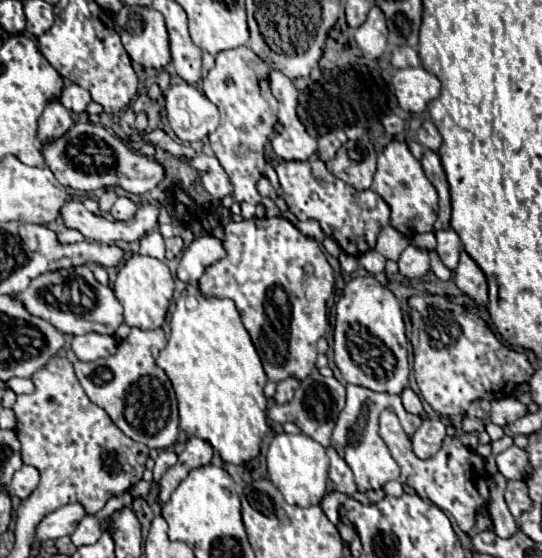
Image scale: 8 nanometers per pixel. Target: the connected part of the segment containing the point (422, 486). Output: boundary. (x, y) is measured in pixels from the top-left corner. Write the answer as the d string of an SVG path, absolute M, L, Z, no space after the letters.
M389 408L383 410L379 424L381 424L379 436L383 438L383 442L391 450L391 456L395 458L395 462L401 468L401 484L411 486L421 498L427 496L443 512L449 512L455 518L457 526L465 534L469 534L473 530L475 516L479 514L479 510L487 508L491 502L491 496L489 496L491 476L485 468L485 458L481 458L477 452L473 452L469 446L465 446L457 436L445 436L441 450L435 456L421 460L413 454L411 438L403 432L399 418L395 416L393 410L389 410Z

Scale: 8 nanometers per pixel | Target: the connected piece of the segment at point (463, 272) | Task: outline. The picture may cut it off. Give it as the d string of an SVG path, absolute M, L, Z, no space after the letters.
M461 252L459 268L455 270L455 282L457 286L475 302L487 304L487 278L483 276L483 270L467 256L467 252Z

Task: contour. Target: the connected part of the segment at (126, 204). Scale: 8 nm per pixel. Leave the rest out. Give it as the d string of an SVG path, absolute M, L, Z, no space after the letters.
M117 198L117 202L111 208L111 214L115 220L129 220L137 210L137 204L129 198Z

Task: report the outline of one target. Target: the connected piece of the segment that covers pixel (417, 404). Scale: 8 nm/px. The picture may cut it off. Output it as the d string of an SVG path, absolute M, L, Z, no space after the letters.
M405 388L401 392L401 398L403 398L403 406L405 406L407 412L411 412L411 414L423 414L421 400L419 400L419 396L411 388Z

